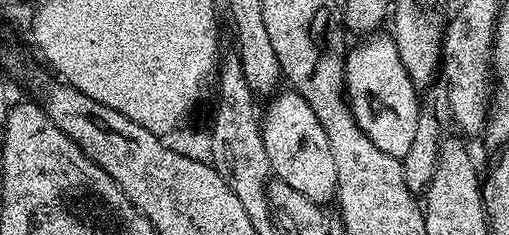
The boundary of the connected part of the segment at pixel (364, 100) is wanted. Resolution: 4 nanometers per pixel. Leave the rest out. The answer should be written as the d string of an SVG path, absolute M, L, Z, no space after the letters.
M379 38L368 39L371 41L355 57L352 55L347 60L345 95L357 126L361 126L373 146L377 146L377 150L385 150L385 154L401 158L409 154L409 146L413 146L413 134L417 134L420 93L401 62L401 54L397 54L394 39L375 39Z

